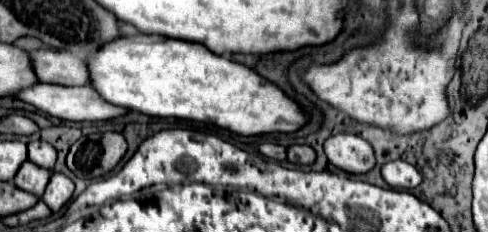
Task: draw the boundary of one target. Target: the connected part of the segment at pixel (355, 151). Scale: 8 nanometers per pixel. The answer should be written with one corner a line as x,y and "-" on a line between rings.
336,134
324,142
324,152
328,160
350,174
364,174
372,170
376,163
372,146
360,136

